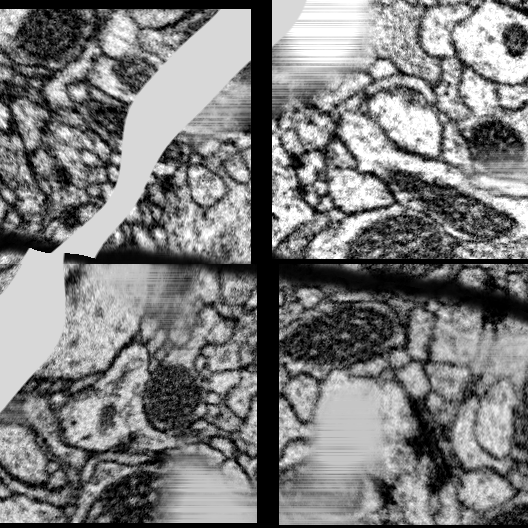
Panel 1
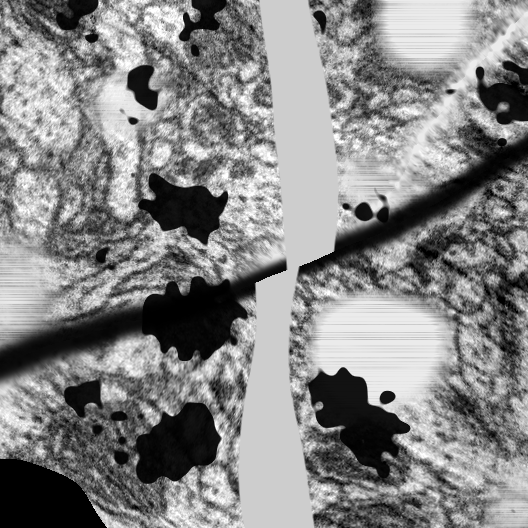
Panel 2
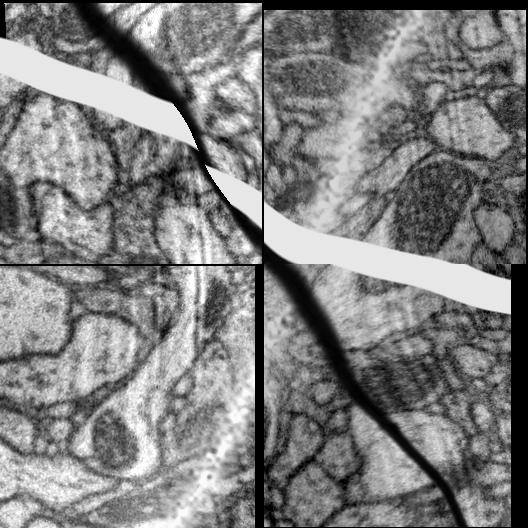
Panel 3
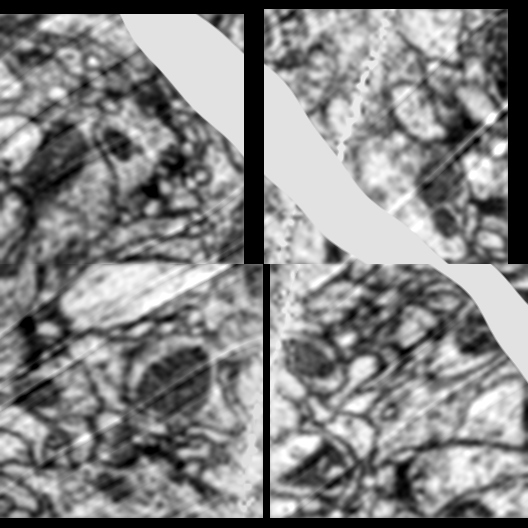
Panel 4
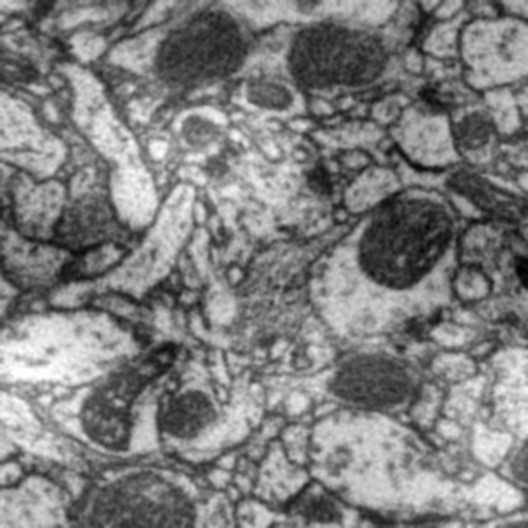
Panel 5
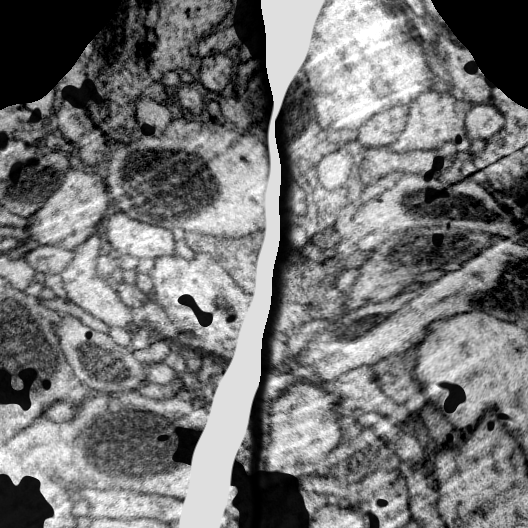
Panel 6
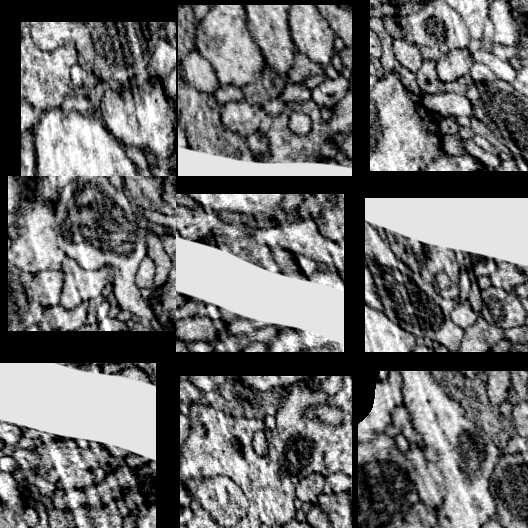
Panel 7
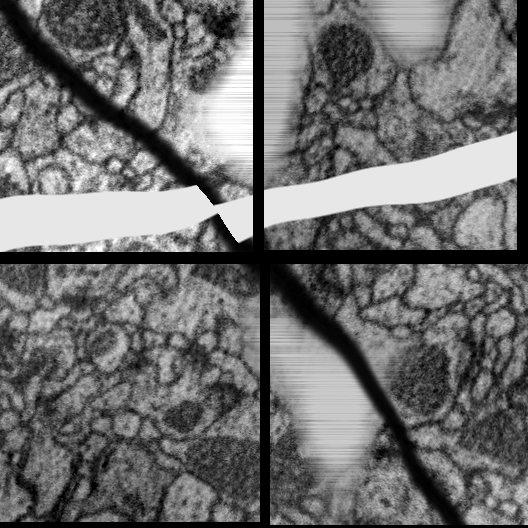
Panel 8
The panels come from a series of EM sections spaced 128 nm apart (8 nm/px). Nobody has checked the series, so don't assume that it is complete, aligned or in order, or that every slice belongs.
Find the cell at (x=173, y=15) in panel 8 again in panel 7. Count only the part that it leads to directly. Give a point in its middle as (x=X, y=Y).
(x=403, y=419)

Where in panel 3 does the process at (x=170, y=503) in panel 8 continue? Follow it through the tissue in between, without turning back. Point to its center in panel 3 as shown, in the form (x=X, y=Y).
(x=85, y=233)

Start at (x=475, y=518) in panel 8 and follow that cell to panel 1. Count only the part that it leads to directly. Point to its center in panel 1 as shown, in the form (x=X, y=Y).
(x=15, y=448)

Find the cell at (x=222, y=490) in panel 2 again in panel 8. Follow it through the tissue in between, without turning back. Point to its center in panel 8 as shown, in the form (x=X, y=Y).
(x=501, y=322)

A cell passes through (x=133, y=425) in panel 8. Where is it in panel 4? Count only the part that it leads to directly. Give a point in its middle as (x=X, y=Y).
(x=96, y=80)

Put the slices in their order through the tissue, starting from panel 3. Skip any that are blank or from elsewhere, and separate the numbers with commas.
3, 6, 5, 2, 1, 7, 4, 8

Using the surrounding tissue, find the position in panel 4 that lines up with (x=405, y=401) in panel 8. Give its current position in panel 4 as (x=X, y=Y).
(x=144, y=373)

